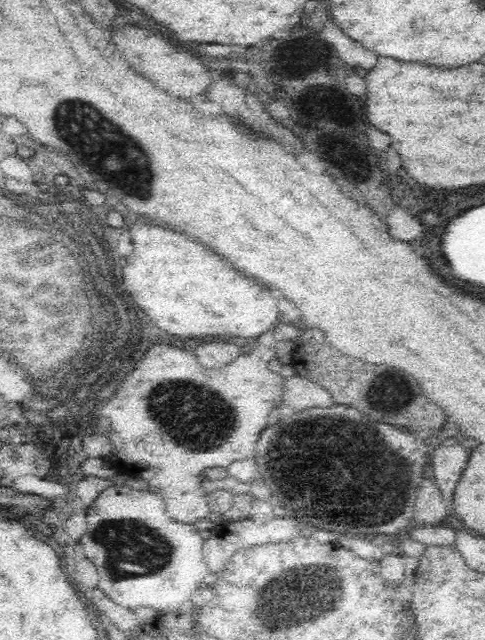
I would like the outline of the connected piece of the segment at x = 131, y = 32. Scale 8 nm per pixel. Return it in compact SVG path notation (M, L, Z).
M118 26L114 30L114 44L118 46L118 50L122 50L124 58L130 62L130 66L144 74L146 78L154 80L160 88L164 88L170 96L176 98L192 98L192 96L204 96L204 90L212 84L212 78L208 74L208 68L204 68L198 58L186 54L186 52L178 52L170 42L166 42L164 38L140 30L140 28L132 28L132 26Z

